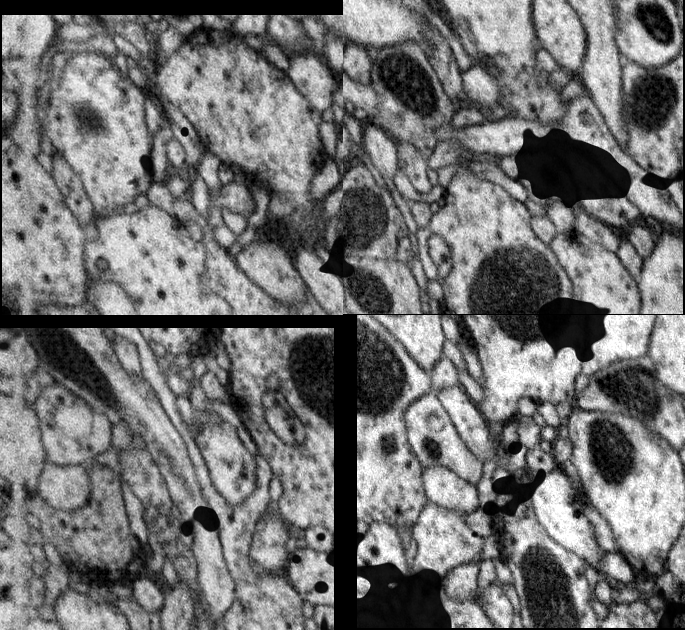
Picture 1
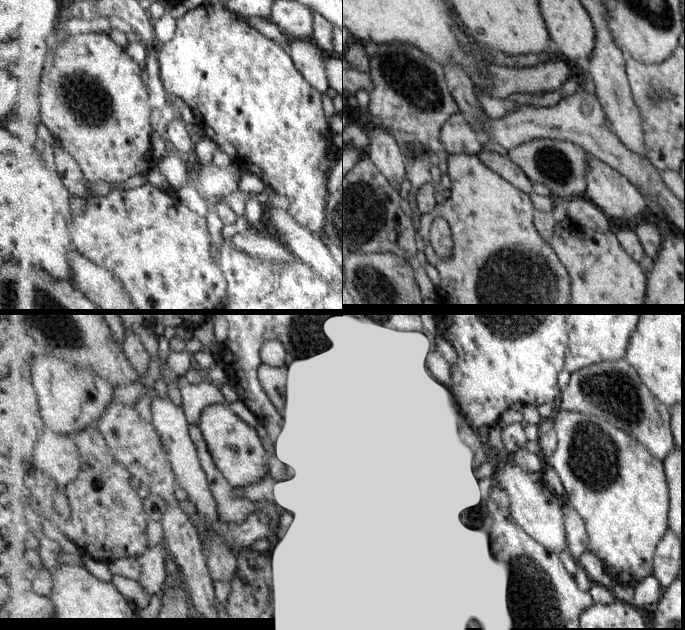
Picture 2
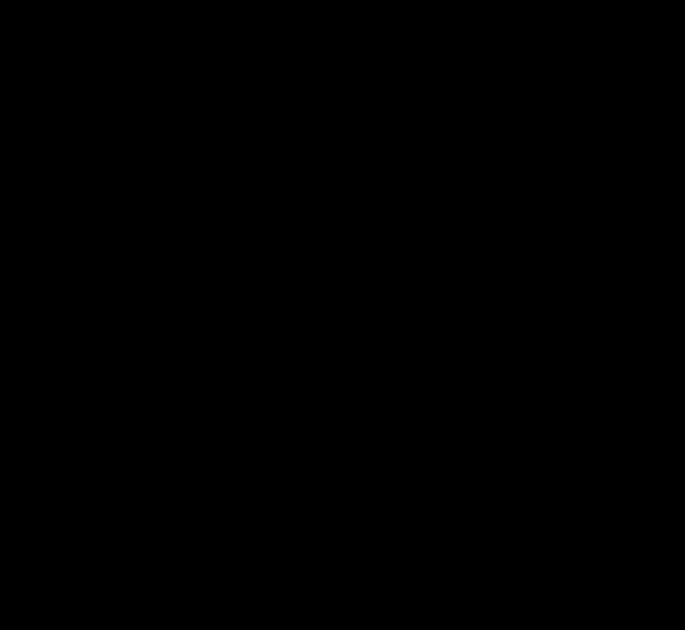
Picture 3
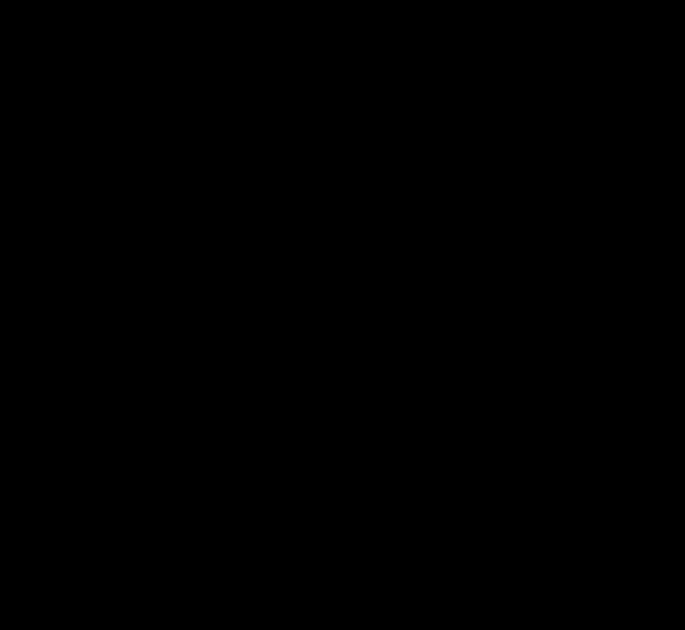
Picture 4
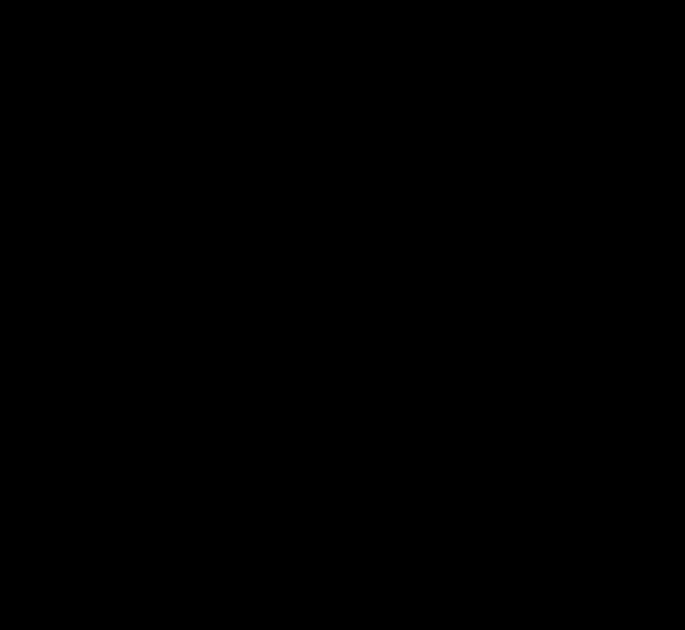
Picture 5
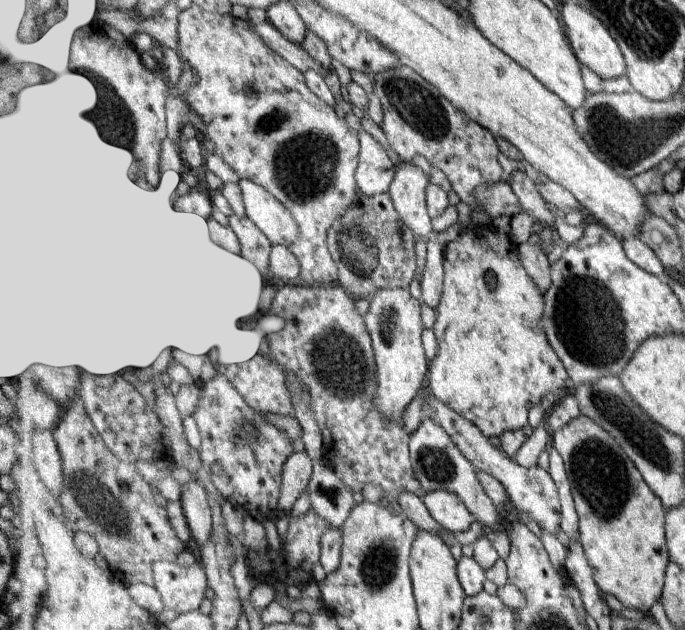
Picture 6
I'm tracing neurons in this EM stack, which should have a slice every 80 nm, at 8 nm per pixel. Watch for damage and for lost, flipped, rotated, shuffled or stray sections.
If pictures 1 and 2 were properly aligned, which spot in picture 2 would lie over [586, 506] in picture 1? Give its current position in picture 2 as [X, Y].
[568, 507]

